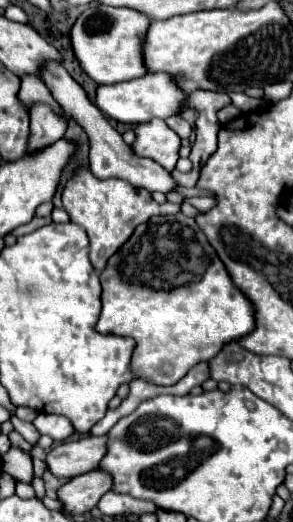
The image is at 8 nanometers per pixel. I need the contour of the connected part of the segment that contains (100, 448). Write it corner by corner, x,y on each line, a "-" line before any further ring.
86,436
76,442
64,442
48,452
48,468
60,478
74,478
100,466
106,454
108,436

